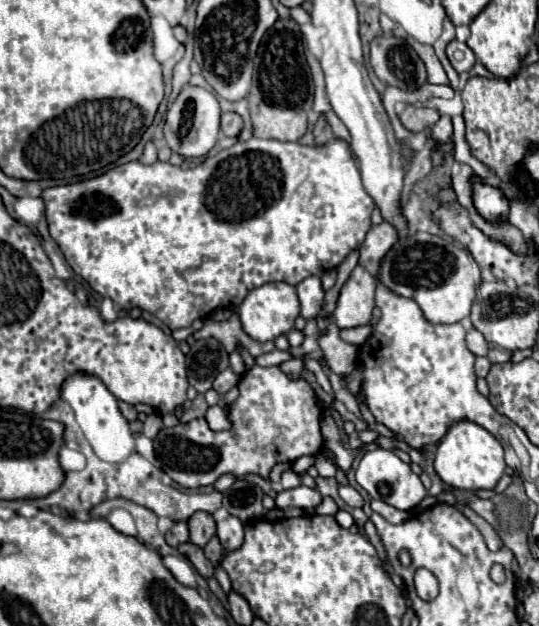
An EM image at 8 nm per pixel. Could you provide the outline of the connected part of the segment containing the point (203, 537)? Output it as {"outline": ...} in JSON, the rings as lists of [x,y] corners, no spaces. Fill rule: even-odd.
{"outline":[[[197,511],[189,521],[189,533],[191,533],[191,543],[205,547],[207,541],[215,535],[215,521],[209,513]]]}

